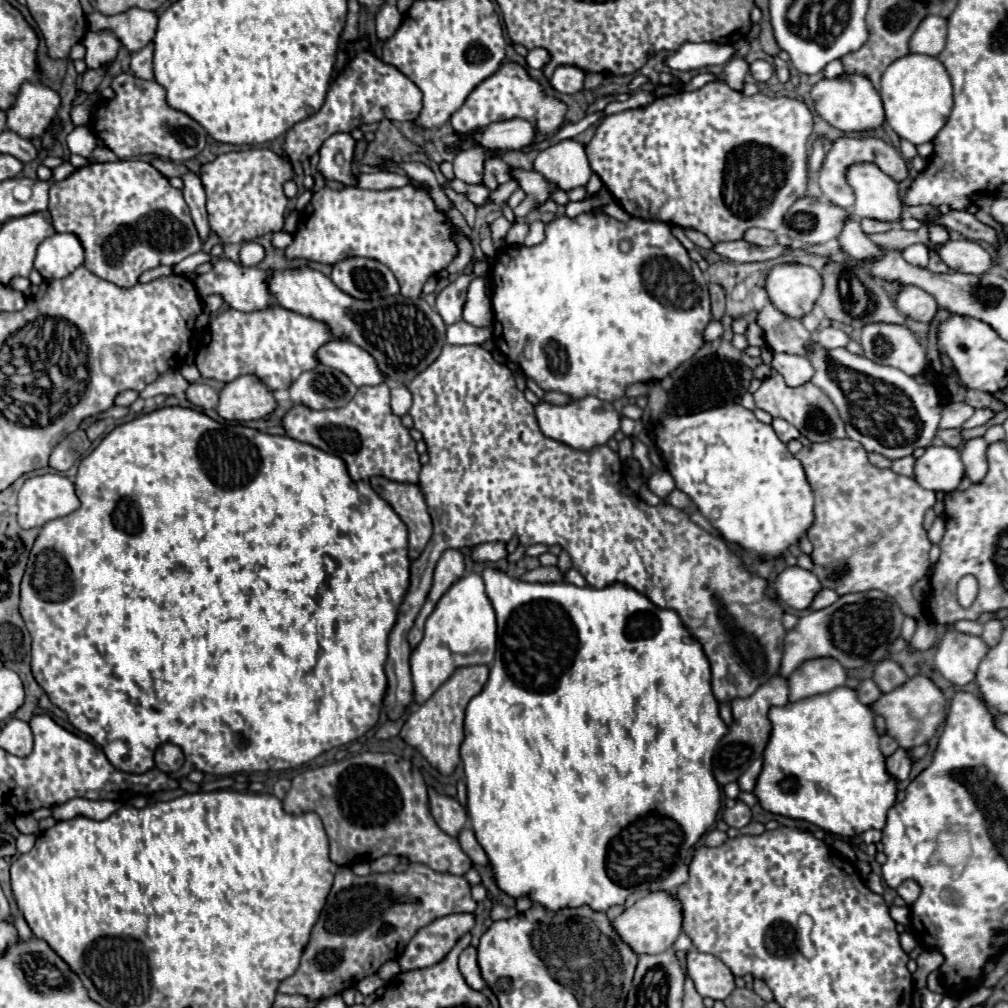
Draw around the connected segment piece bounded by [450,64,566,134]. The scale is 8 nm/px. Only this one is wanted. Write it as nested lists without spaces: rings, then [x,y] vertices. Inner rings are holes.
[[[502,64],[498,68],[496,74],[492,74],[490,78],[486,78],[482,84],[478,84],[472,94],[466,98],[466,102],[462,104],[462,108],[458,112],[452,114],[450,122],[454,126],[454,130],[458,134],[466,134],[470,130],[476,130],[476,128],[484,128],[486,124],[492,124],[492,122],[500,122],[500,120],[510,120],[510,118],[524,118],[524,120],[532,120],[536,122],[536,130],[538,134],[554,134],[562,122],[564,122],[564,112],[566,112],[566,106],[550,96],[546,96],[542,92],[542,86],[538,82],[534,82],[528,74],[526,74],[526,68],[520,66],[520,64]]]

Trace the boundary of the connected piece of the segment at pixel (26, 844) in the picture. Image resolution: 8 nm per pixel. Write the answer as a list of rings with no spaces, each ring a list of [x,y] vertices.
[[[20,834],[18,836],[18,840],[16,840],[16,846],[18,846],[18,852],[20,854],[24,854],[24,852],[28,852],[32,846],[35,845],[37,840],[36,834]]]

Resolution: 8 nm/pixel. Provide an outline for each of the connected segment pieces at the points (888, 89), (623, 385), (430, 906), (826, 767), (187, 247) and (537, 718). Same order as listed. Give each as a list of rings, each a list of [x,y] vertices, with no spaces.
[[[908,54],[898,58],[882,74],[880,98],[886,112],[888,126],[914,146],[932,142],[936,132],[944,128],[952,112],[952,82],[940,60],[924,54]]]
[[[580,214],[576,218],[554,218],[546,224],[546,240],[538,246],[506,246],[498,252],[494,260],[494,270],[490,276],[492,284],[492,310],[494,310],[494,344],[508,356],[514,364],[522,368],[522,372],[532,378],[542,390],[556,390],[572,400],[580,400],[584,396],[596,396],[604,402],[614,402],[624,396],[630,384],[642,382],[648,384],[652,380],[664,380],[670,372],[674,372],[680,364],[690,360],[702,346],[704,346],[704,328],[712,320],[710,312],[710,296],[708,296],[708,282],[702,278],[698,264],[694,262],[694,278],[692,278],[692,260],[686,248],[670,234],[670,226],[666,222],[652,222],[630,218],[628,222],[618,222],[606,214]]]
[[[410,864],[406,872],[386,872],[386,874],[370,874],[370,876],[356,876],[350,868],[338,868],[334,886],[328,894],[326,906],[318,918],[318,922],[312,928],[310,942],[302,954],[302,962],[294,976],[286,978],[278,992],[282,994],[300,994],[308,1000],[324,1000],[336,994],[342,994],[346,988],[356,986],[362,978],[376,974],[378,968],[386,960],[396,960],[406,944],[412,940],[412,936],[428,926],[430,922],[448,916],[448,914],[460,914],[460,912],[474,912],[476,902],[470,896],[470,886],[464,880],[464,876],[452,876],[452,874],[440,874],[424,864]]]
[[[842,686],[828,694],[790,702],[786,706],[772,708],[768,718],[772,722],[772,734],[764,750],[764,768],[754,788],[758,802],[764,810],[816,824],[818,828],[844,838],[850,838],[852,834],[862,834],[870,828],[884,828],[886,810],[896,804],[898,786],[884,768],[886,758],[878,748],[874,712],[870,710],[870,706],[864,706],[858,700],[856,690]]]
[[[116,160],[108,164],[88,164],[74,170],[62,182],[50,186],[48,210],[54,220],[56,232],[74,232],[86,252],[84,266],[102,280],[120,288],[138,284],[142,272],[158,268],[160,264],[178,264],[186,256],[202,250],[202,240],[190,218],[182,192],[172,188],[168,180],[148,162],[142,160]]]
[[[492,566],[484,568],[482,580],[486,584],[486,594],[488,594],[494,610],[496,610],[496,620],[498,620],[498,648],[496,648],[496,656],[494,656],[494,662],[490,666],[490,676],[488,676],[488,682],[486,682],[484,690],[468,702],[466,720],[464,720],[464,734],[466,734],[466,738],[464,738],[462,748],[460,748],[460,756],[465,773],[465,784],[468,786],[468,816],[470,816],[470,822],[472,822],[476,840],[484,848],[484,852],[486,852],[486,856],[490,860],[492,874],[494,874],[494,880],[496,880],[498,888],[504,894],[512,896],[514,900],[518,900],[522,896],[528,896],[532,902],[540,904],[542,908],[548,908],[550,912],[558,912],[560,908],[580,908],[580,906],[590,906],[596,912],[606,912],[610,906],[616,906],[616,904],[622,906],[626,902],[626,896],[630,892],[636,892],[636,888],[642,882],[648,882],[650,876],[668,876],[674,870],[674,866],[684,864],[686,858],[688,858],[688,854],[690,854],[690,850],[698,844],[698,840],[716,822],[716,814],[720,810],[720,786],[716,784],[716,780],[712,776],[712,756],[714,756],[714,750],[716,750],[720,738],[728,732],[728,728],[726,728],[726,724],[720,718],[718,702],[716,702],[716,698],[712,694],[712,688],[710,688],[710,664],[708,664],[708,660],[706,660],[706,656],[702,652],[700,642],[690,636],[690,632],[684,628],[684,624],[680,622],[680,618],[678,618],[676,612],[672,612],[672,610],[660,610],[646,596],[642,596],[642,594],[626,588],[624,584],[606,586],[602,590],[592,588],[592,586],[578,588],[578,586],[568,584],[568,582],[558,582],[558,584],[528,584],[528,582],[520,582],[516,578],[510,578],[506,572],[502,572],[498,568],[492,568]]]

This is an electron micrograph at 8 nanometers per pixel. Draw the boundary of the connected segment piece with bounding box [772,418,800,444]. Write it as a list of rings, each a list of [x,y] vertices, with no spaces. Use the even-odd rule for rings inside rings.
[[[774,418],[774,420],[772,420],[772,428],[774,428],[776,436],[778,436],[784,444],[790,442],[792,438],[798,438],[798,436],[800,436],[800,432],[798,432],[792,424],[788,424],[786,420],[782,420],[782,418]]]

